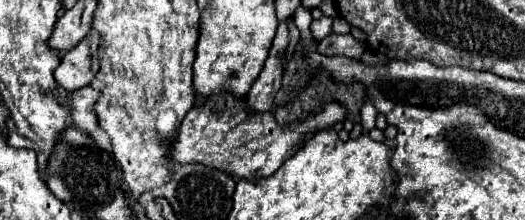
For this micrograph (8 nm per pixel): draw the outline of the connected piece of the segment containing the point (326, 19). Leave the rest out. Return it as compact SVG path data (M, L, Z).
M322 16L320 20L314 20L312 26L310 26L312 36L314 36L316 40L322 40L322 38L330 36L330 34L332 34L332 22L334 22L334 18L330 18L330 16Z

